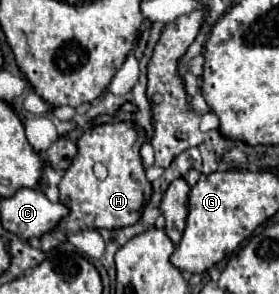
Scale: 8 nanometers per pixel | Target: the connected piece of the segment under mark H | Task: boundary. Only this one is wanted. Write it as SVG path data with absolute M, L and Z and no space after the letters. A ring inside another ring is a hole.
M124 121L98 125L78 139L78 153L58 185L60 201L70 207L68 217L58 223L58 231L72 235L82 229L118 229L140 221L142 209L152 197L152 185L146 179L140 157L144 139L146 135L138 125ZM96 161L104 163L108 169L108 177L104 181L92 173Z

